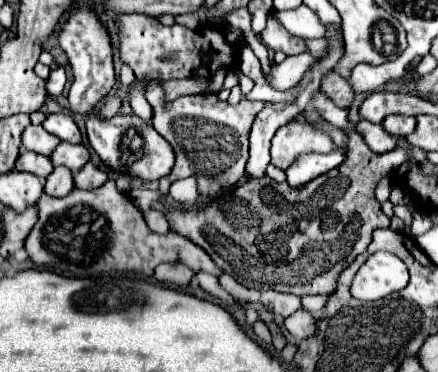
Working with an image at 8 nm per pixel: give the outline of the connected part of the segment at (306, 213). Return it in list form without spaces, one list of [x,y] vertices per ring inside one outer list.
[[[353,128],[345,130],[345,134],[349,134],[349,154],[345,162],[307,182],[303,188],[291,190],[287,182],[277,184],[269,176],[261,180],[241,182],[241,186],[237,186],[235,190],[213,198],[213,202],[207,202],[197,210],[185,212],[169,208],[167,220],[171,230],[201,246],[223,272],[231,274],[245,288],[277,290],[295,296],[333,292],[339,272],[367,250],[371,232],[375,228],[389,228],[389,218],[383,214],[373,186],[377,186],[377,178],[387,176],[393,166],[401,166],[407,160],[407,152],[401,148],[385,154],[375,154],[363,142],[361,134],[357,134]]]

